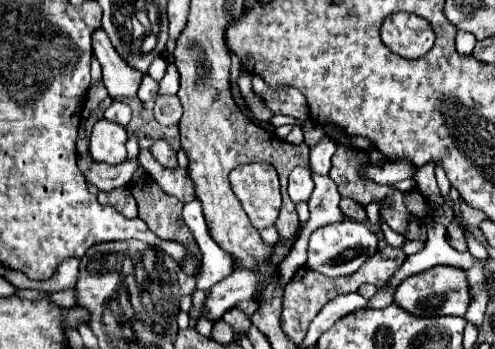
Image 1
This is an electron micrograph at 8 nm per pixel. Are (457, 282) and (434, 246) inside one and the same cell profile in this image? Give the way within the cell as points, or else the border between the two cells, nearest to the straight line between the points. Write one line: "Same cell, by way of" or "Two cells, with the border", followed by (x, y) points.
Two cells, with the border (393, 291), (400, 288), (409, 277), (417, 276), (417, 273), (422, 273), (427, 269), (437, 268), (438, 266), (454, 267), (466, 272)

